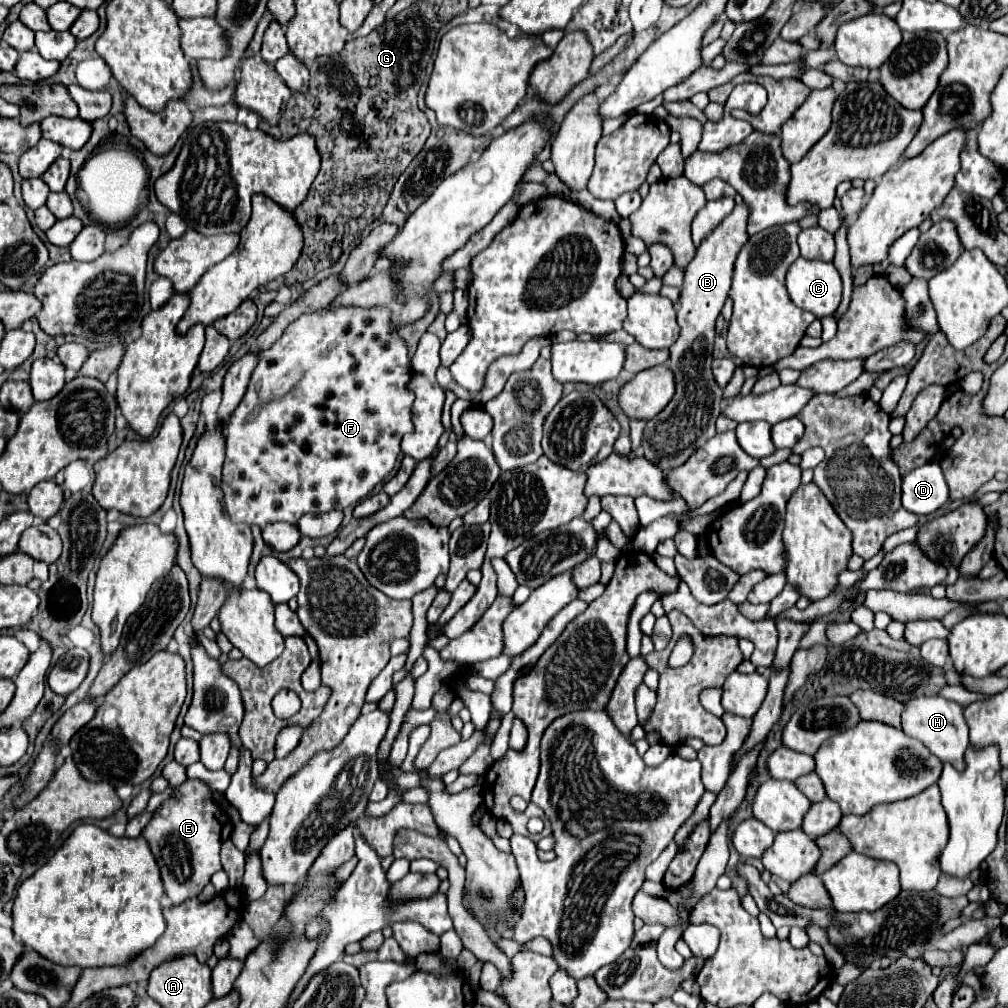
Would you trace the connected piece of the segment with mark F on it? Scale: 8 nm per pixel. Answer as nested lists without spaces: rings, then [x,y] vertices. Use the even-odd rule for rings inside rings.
[[[320,309],[316,313],[304,315],[296,319],[292,325],[286,327],[282,337],[260,357],[244,399],[236,407],[234,415],[228,419],[226,425],[226,459],[222,471],[222,491],[226,509],[230,513],[232,523],[248,523],[264,527],[268,523],[286,521],[296,523],[304,513],[326,513],[332,509],[346,509],[348,505],[360,503],[364,497],[370,495],[376,483],[384,481],[384,477],[394,469],[398,453],[400,453],[400,439],[404,433],[412,431],[412,393],[408,393],[406,383],[410,381],[410,359],[404,341],[398,335],[388,333],[388,321],[392,317],[390,309]]]

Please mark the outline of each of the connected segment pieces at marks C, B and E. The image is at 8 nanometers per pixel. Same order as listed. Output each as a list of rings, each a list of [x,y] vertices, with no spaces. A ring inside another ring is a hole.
[[[798,257],[786,271],[786,289],[794,305],[798,305],[804,311],[814,313],[818,319],[832,315],[832,311],[838,309],[842,299],[842,279],[834,263],[826,261],[810,261],[804,257]]]
[[[746,203],[736,205],[732,213],[702,239],[694,259],[688,263],[684,271],[684,287],[678,301],[680,337],[670,347],[670,367],[676,373],[676,397],[670,401],[670,405],[666,405],[662,413],[648,421],[648,429],[644,429],[642,441],[642,455],[648,457],[648,461],[652,461],[654,465],[658,465],[662,471],[682,465],[700,445],[704,445],[708,439],[716,435],[714,423],[720,415],[722,389],[716,385],[710,369],[714,323],[730,291],[734,261],[744,243],[748,241],[748,215],[750,209]]]
[[[188,779],[178,787],[176,797],[166,801],[156,813],[150,825],[142,831],[142,837],[148,841],[166,887],[166,895],[174,905],[198,897],[210,877],[222,869],[220,847],[232,835],[234,824],[224,813],[222,806],[212,803],[210,789],[196,781]]]

